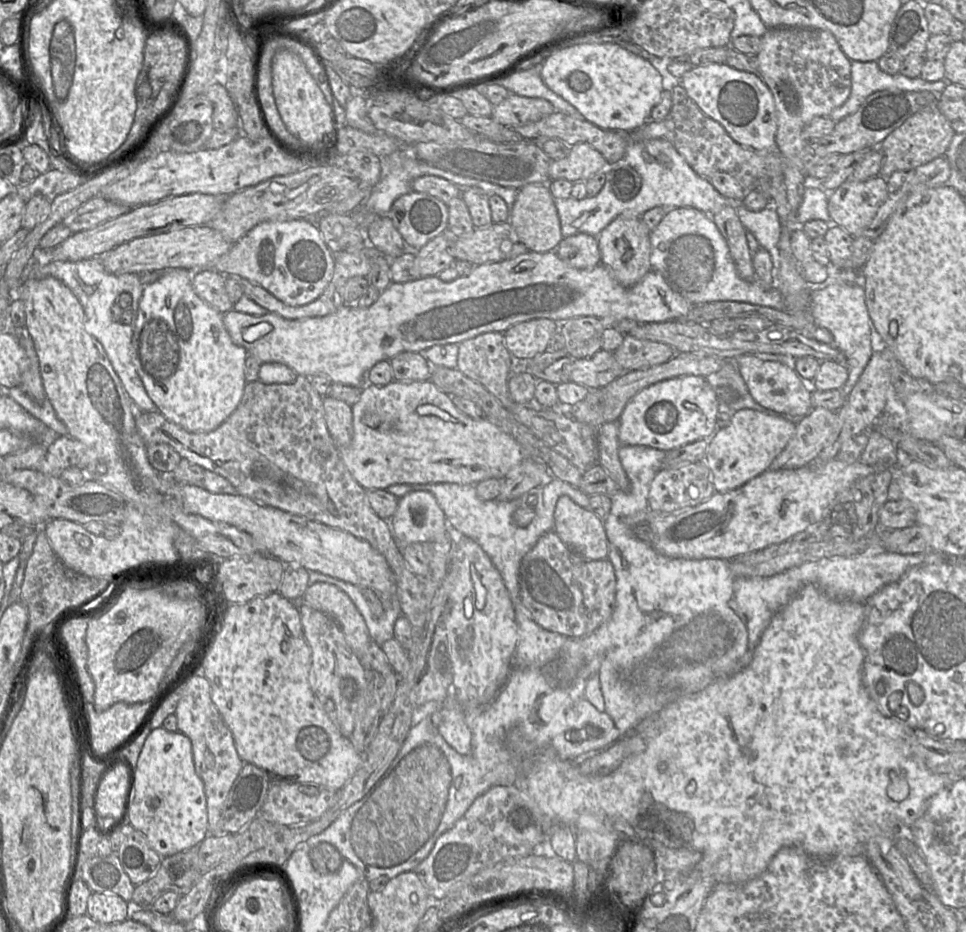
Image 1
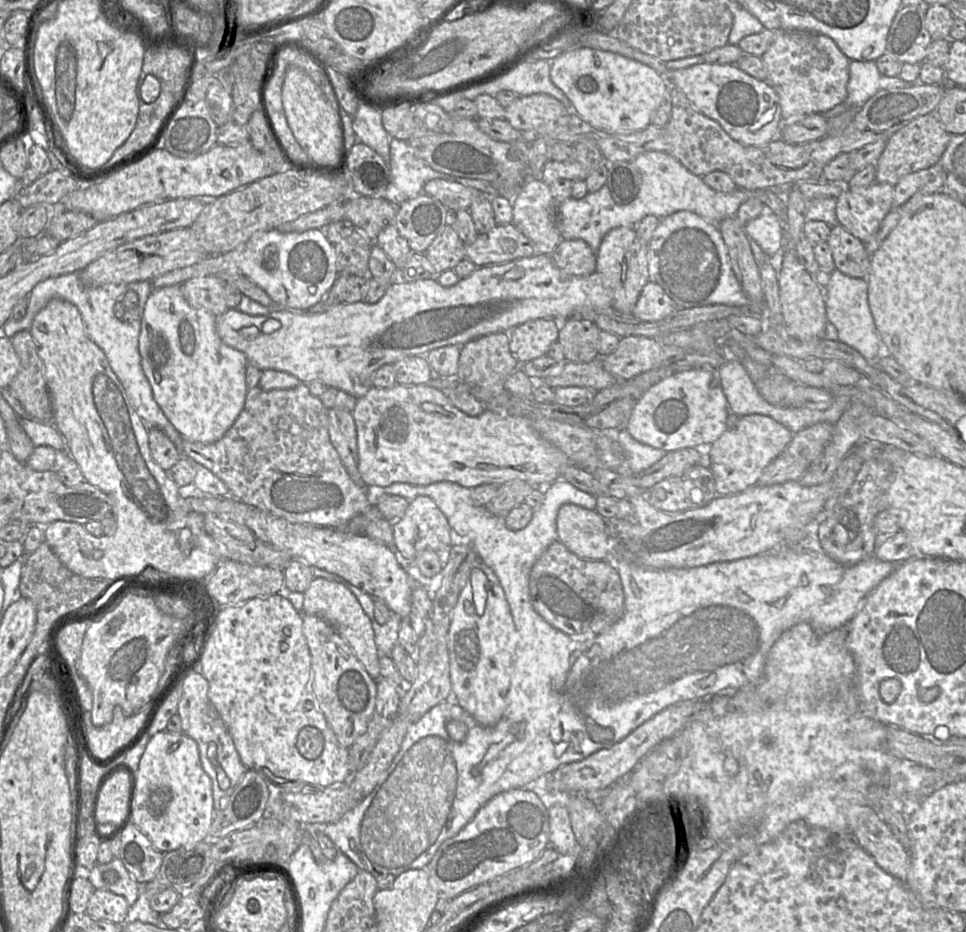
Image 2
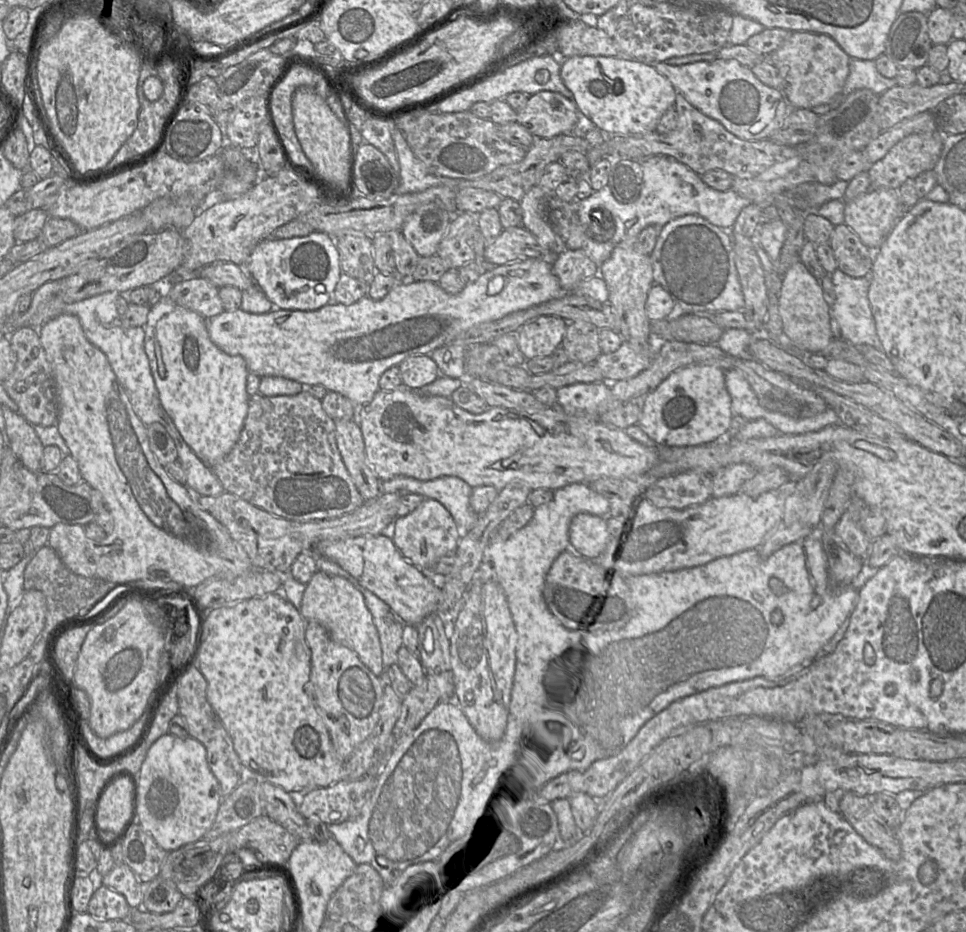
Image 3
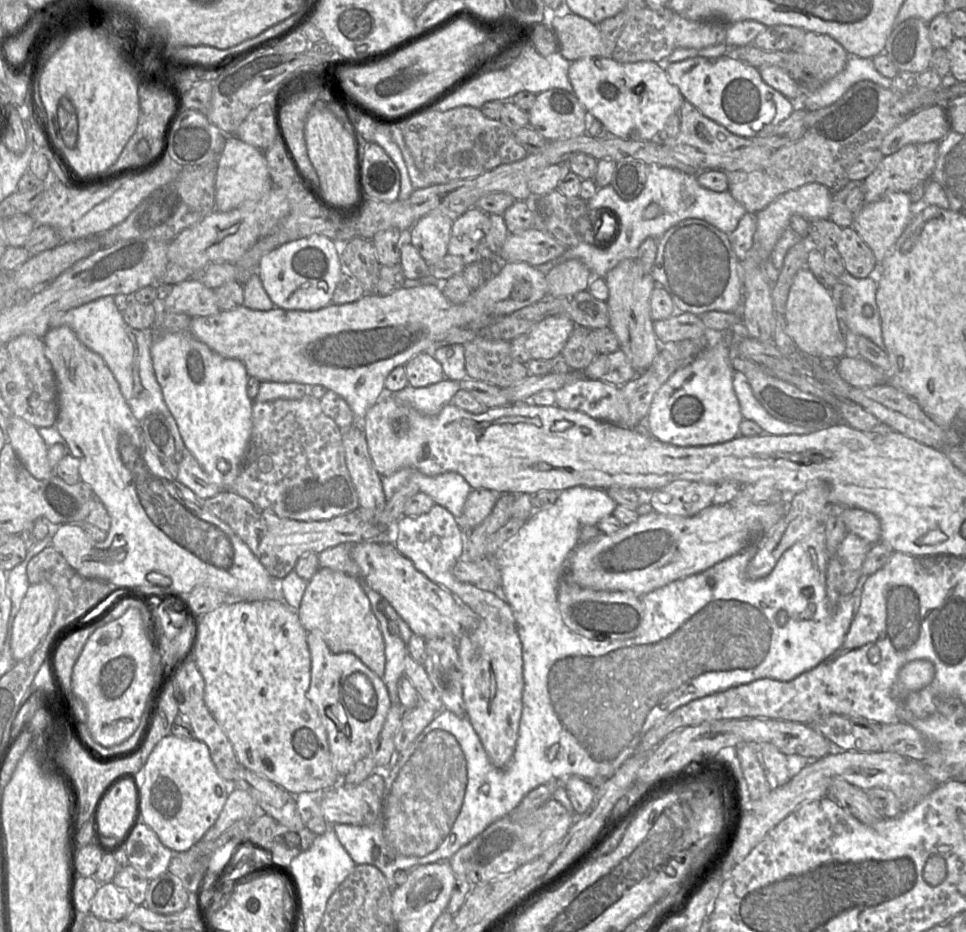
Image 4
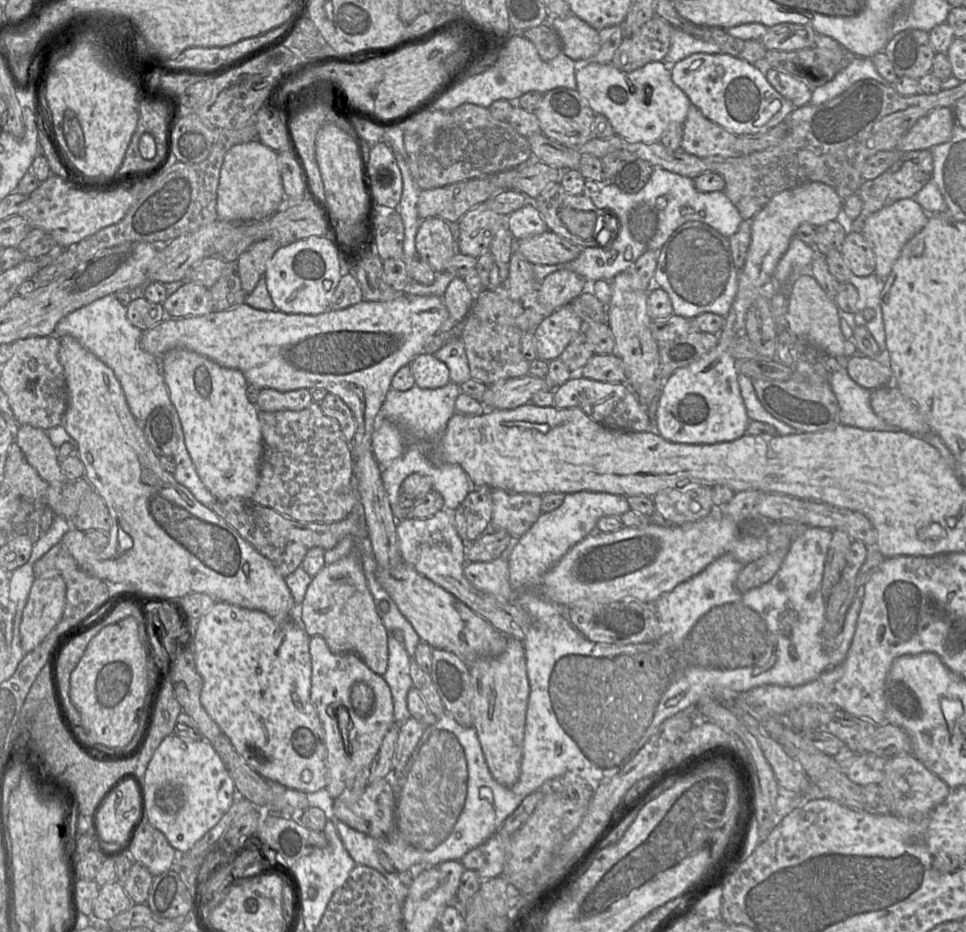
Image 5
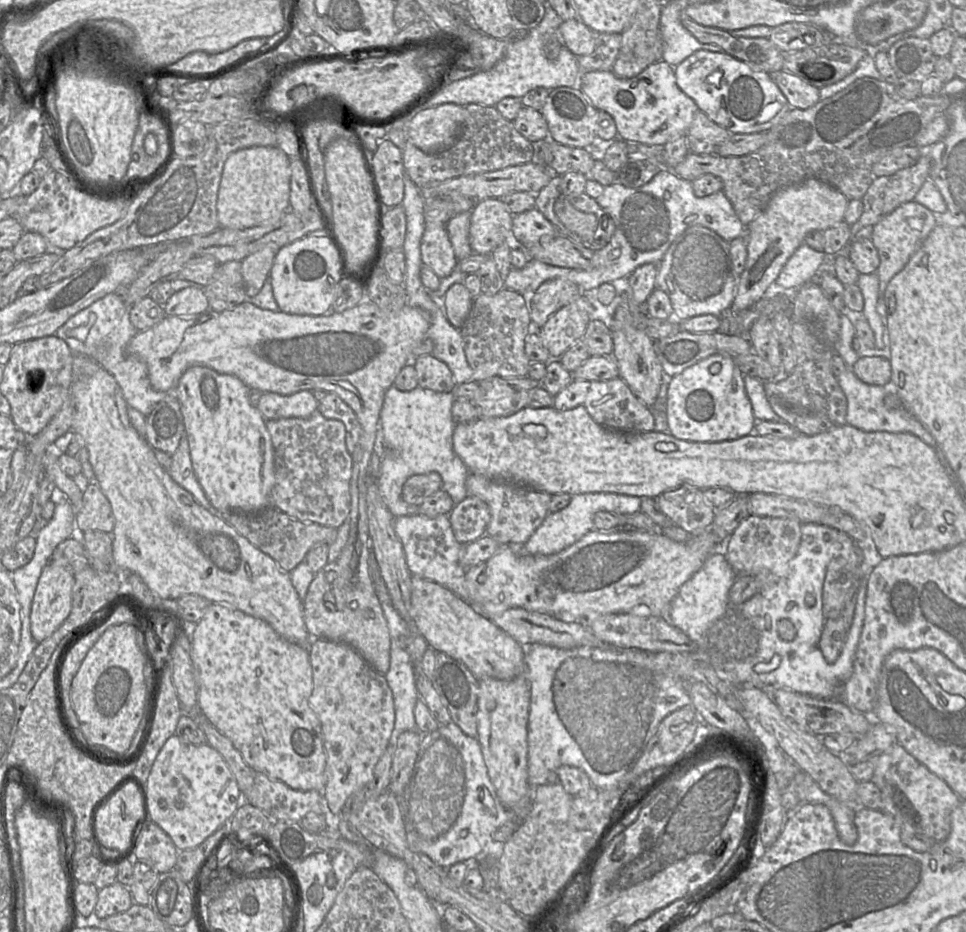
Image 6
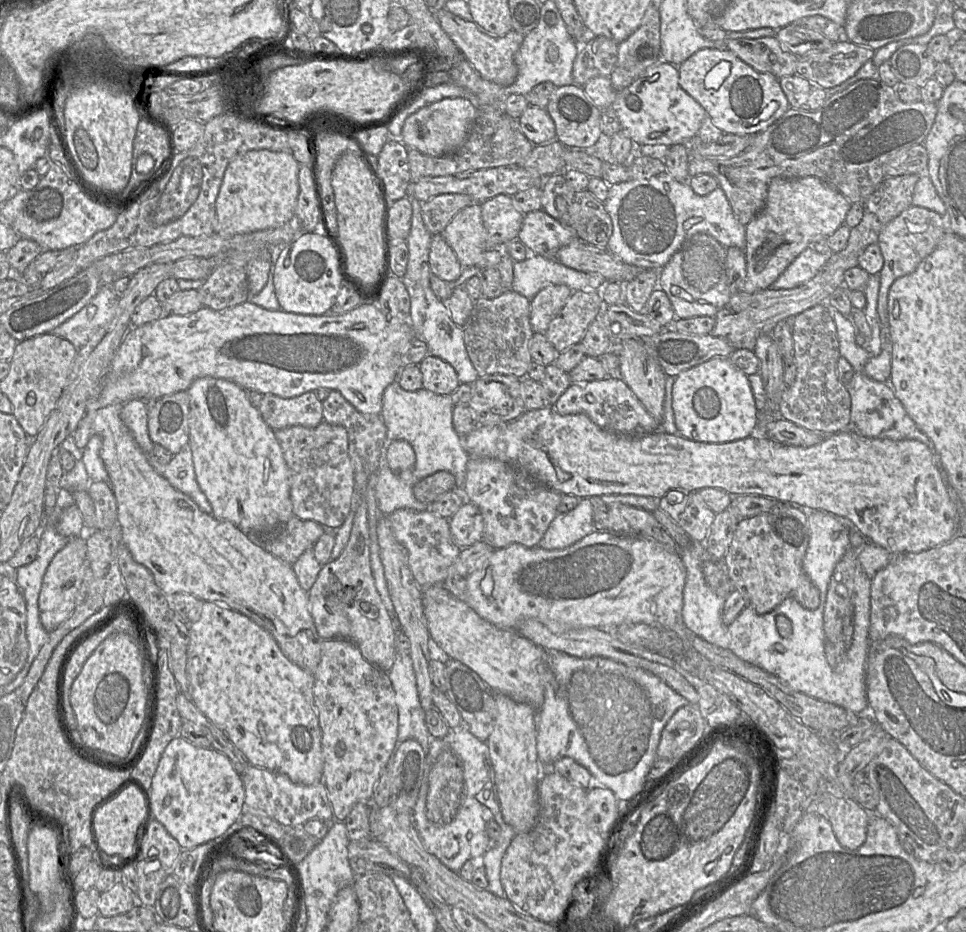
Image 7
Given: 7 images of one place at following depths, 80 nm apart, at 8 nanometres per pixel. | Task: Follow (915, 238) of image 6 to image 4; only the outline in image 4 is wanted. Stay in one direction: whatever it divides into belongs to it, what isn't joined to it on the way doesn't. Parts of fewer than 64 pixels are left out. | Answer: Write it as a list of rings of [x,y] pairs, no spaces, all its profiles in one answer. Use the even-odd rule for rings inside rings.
[[[893,192],[878,201],[864,203],[861,208],[854,213],[851,227],[872,250],[876,263],[881,264],[884,261],[899,237],[912,222],[914,215],[911,212],[911,205],[912,202],[908,193]]]

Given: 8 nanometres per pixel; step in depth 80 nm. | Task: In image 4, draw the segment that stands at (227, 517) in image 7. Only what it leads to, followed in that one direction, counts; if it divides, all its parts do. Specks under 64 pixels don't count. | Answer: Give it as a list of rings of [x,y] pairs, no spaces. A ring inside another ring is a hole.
[[[160,309],[150,332],[153,336],[150,346],[153,369],[166,406],[177,422],[187,449],[221,490],[229,490],[240,472],[251,435],[253,401],[247,394],[249,375],[241,361],[218,355],[191,335],[190,321],[191,317],[186,314]]]

